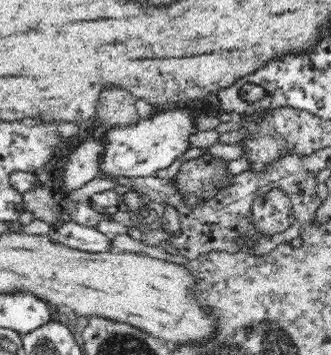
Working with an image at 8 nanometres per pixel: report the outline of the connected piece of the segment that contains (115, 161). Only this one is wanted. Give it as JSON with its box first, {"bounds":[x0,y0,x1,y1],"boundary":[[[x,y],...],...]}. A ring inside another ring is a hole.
{"bounds":[100,107,196,178],"boundary":[[[176,107],[131,126],[109,127],[100,142],[104,151],[100,155],[100,171],[106,177],[143,178],[155,175],[160,169],[170,167],[188,149],[188,137],[196,132],[194,116],[188,110]]]}

